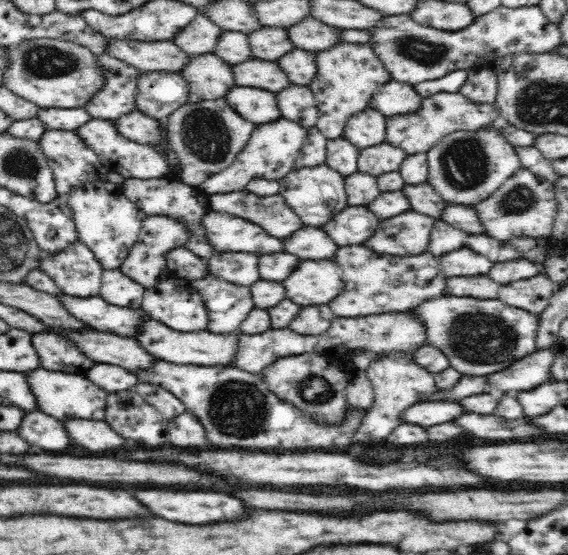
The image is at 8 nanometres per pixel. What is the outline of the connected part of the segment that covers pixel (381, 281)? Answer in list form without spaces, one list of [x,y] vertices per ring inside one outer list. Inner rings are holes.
[[[359,244],[338,247],[333,261],[341,265],[345,281],[345,289],[339,293],[337,299],[329,303],[337,317],[363,317],[363,315],[410,311],[419,303],[433,299],[431,295],[445,295],[447,277],[439,269],[439,259],[431,253],[399,257],[377,254]]]

